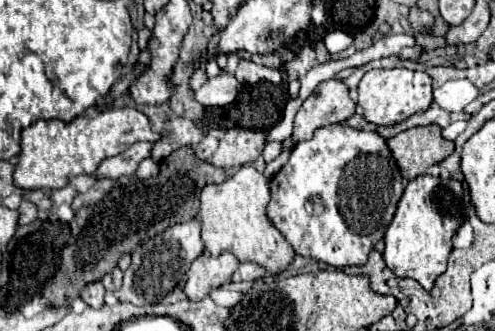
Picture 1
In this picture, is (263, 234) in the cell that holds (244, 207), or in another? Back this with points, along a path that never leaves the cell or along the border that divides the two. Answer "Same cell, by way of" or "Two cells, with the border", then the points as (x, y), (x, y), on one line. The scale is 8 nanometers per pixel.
Same cell, by way of (246, 226)

